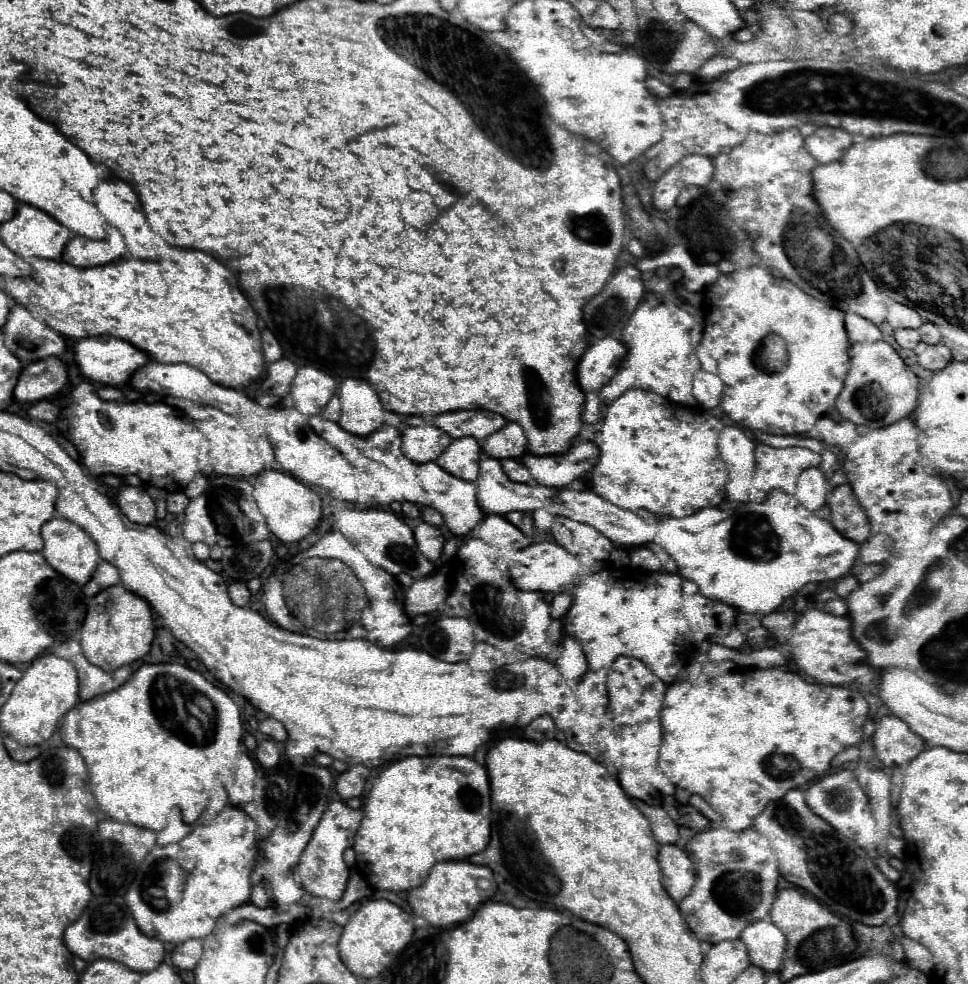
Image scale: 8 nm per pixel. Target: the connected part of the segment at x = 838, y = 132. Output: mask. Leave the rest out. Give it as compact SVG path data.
M818 126L814 134L804 140L804 146L816 158L818 164L826 164L838 160L852 142L854 136L850 132L844 132L842 128Z

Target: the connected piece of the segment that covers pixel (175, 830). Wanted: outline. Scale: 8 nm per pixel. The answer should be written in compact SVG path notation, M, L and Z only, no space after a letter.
M174 810L174 812L170 814L168 826L158 832L158 844L160 844L160 846L166 846L166 844L180 842L192 828L194 828L194 824L186 824L186 822L180 818L180 812Z

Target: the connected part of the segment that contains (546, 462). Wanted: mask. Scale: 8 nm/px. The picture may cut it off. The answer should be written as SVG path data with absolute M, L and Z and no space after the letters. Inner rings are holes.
M576 442L560 454L536 456L524 454L522 462L530 468L532 478L548 488L558 488L564 478L568 484L584 476L598 460L598 448L594 442Z

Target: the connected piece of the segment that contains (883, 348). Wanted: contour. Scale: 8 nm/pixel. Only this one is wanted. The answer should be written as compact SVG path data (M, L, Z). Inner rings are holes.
M884 340L860 342L850 346L850 370L844 388L836 400L836 410L856 426L882 428L890 426L916 410L918 404L918 378L904 364L896 348Z

